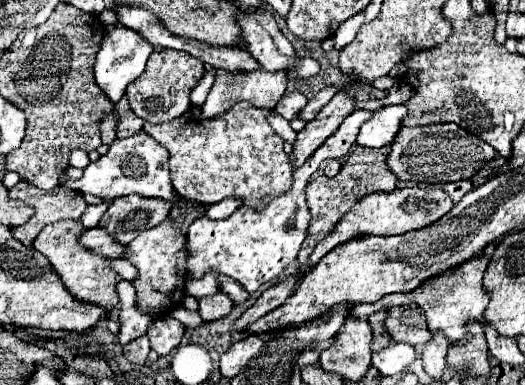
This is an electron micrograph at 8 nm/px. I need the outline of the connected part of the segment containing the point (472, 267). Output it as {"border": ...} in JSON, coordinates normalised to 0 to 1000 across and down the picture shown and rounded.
{"border":[[[920,660],[901,665],[901,670],[886,675],[882,686],[874,686],[870,696],[855,696],[851,706],[825,717],[821,727],[810,727],[798,748],[790,748],[779,764],[730,769],[730,779],[718,779],[710,790],[676,795],[669,805],[669,826],[703,826],[707,816],[714,816],[722,805],[741,805],[749,795],[768,795],[768,790],[790,784],[810,805],[813,847],[817,847],[821,868],[844,862],[855,878],[855,888],[874,888],[890,868],[890,831],[912,831],[920,821],[920,805],[931,790],[931,764],[920,748],[920,706],[924,706],[928,686],[931,686],[931,675]]]}

